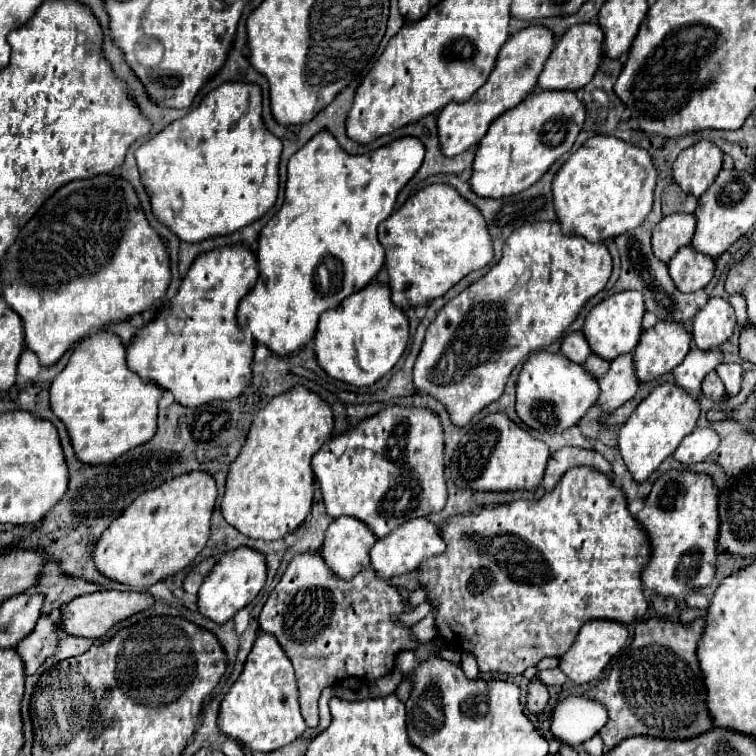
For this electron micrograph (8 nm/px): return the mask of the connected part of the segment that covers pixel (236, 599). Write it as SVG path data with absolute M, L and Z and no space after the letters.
M238 547L234 551L228 551L212 569L208 579L204 579L198 595L198 609L204 617L216 621L216 623L226 623L232 619L242 607L254 601L254 597L260 593L260 589L266 583L266 557L264 553L250 549L250 547Z

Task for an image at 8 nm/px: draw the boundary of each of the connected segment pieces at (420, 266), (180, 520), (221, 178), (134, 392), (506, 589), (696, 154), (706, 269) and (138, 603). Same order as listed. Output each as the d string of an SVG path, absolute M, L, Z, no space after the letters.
M436 183L412 195L380 225L380 243L386 249L392 301L400 309L430 303L442 297L468 273L482 269L494 257L492 237L482 213L452 185Z
M190 471L188 475L168 479L168 483L162 483L152 491L144 491L132 501L126 511L122 511L118 519L110 523L108 531L104 531L104 537L100 537L100 543L96 545L94 553L96 567L106 577L132 587L150 587L152 583L182 571L204 549L210 537L210 519L216 505L216 497L216 481L210 473L204 471Z
M228 81L210 91L196 109L176 119L136 151L138 169L150 195L154 215L168 225L180 241L198 243L208 237L228 235L260 219L278 195L278 163L282 143L262 121L262 89L256 83Z
M104 329L94 335L88 335L86 339L82 339L76 345L64 371L58 373L56 379L52 381L50 405L52 405L52 411L68 427L76 457L82 463L110 463L116 457L120 457L122 453L130 451L132 447L138 447L140 443L146 443L148 439L152 439L152 435L156 435L158 401L160 401L162 393L164 391L160 387L156 387L156 383L144 381L140 375L136 375L132 369L128 369L126 345L114 331Z
M574 467L568 473L564 473L564 479L554 487L554 491L546 493L538 501L526 501L518 499L508 505L496 505L496 507L484 507L468 515L456 515L446 519L446 523L440 525L442 537L446 541L446 551L426 559L420 565L420 583L430 593L430 603L438 607L436 615L436 627L438 635L444 639L448 649L456 651L470 651L478 659L478 667L484 673L508 673L508 675L520 675L528 667L536 667L544 657L562 657L572 645L580 631L580 627L590 619L612 619L620 623L630 623L634 619L640 619L646 609L646 597L642 587L642 569L650 561L650 541L644 527L636 521L636 517L628 511L628 499L620 487L612 483L612 479L592 467Z
M710 141L684 149L674 161L674 181L688 193L700 197L722 169L722 151Z
M682 247L668 263L670 277L682 293L704 289L716 271L716 261L692 247Z
M96 591L90 595L82 595L66 603L64 613L62 613L62 629L70 635L78 637L90 637L90 639L100 639L108 631L112 631L120 621L150 609L156 603L156 599L148 593L138 593L138 591Z

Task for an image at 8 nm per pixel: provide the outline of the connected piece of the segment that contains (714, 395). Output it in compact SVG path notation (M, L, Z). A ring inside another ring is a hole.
M716 371L708 373L704 377L704 383L702 383L702 393L712 399L712 401L724 401L726 399L726 391L724 391L724 385L720 381L720 377L716 375Z

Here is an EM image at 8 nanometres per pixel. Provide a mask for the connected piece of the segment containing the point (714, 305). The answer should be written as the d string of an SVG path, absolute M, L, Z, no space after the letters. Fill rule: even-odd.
M712 297L696 313L692 325L692 337L694 343L706 351L712 347L720 347L724 341L728 341L734 333L734 327L736 327L736 313L732 305L722 297Z

